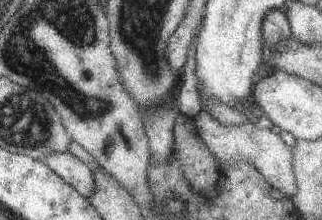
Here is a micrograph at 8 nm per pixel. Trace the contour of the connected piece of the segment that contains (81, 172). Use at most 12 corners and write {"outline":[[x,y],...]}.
{"outline":[[68,152],[42,162],[84,198],[95,190],[93,172]]}

